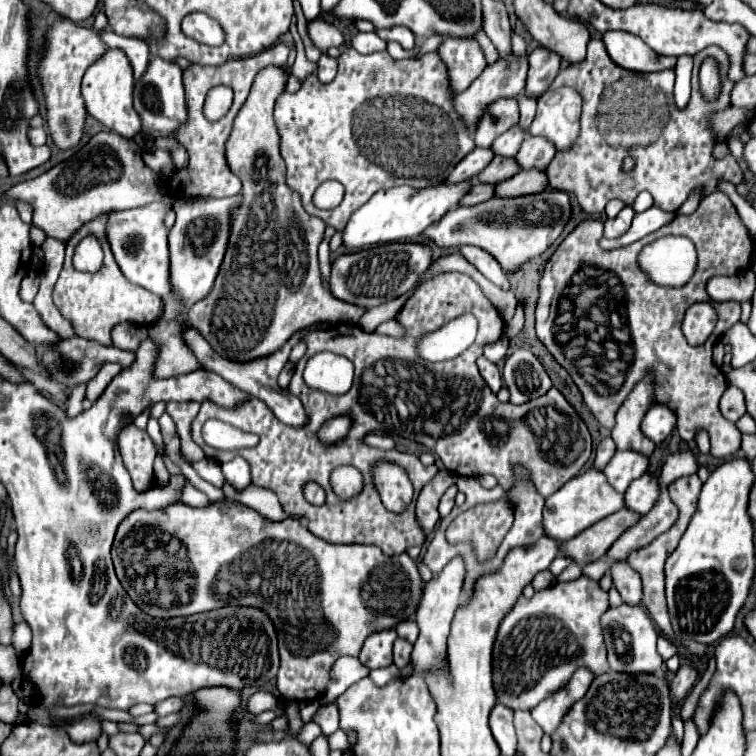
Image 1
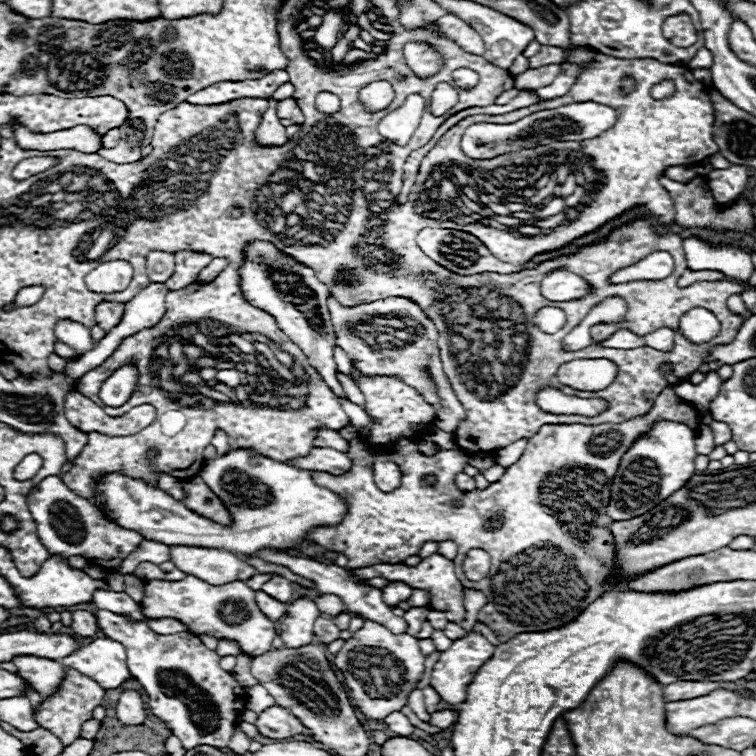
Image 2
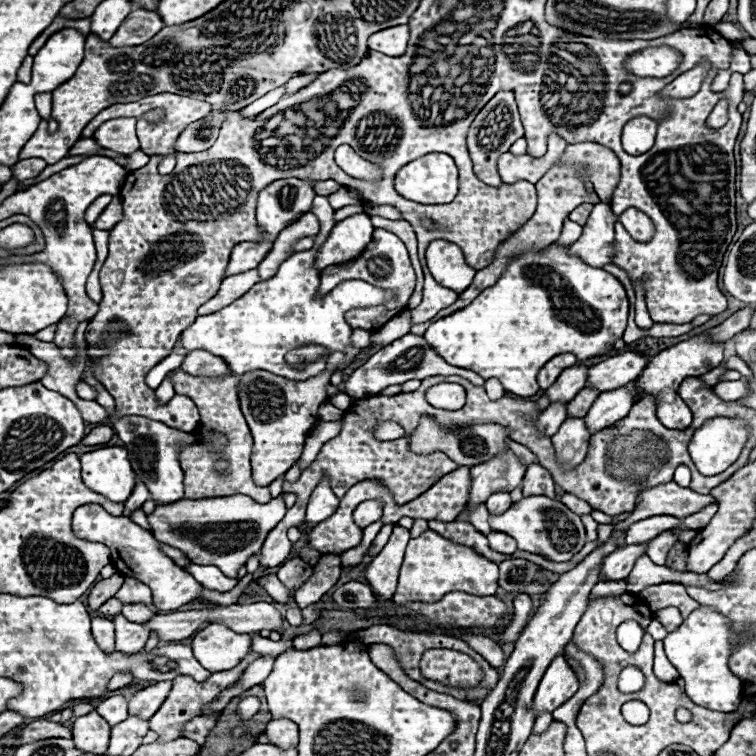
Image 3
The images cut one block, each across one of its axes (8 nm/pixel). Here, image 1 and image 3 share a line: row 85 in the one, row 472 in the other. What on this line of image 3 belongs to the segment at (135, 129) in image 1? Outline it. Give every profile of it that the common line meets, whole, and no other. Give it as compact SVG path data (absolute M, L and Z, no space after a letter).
M110 446L86 452L80 456L82 478L88 488L108 496L110 500L124 502L134 488L134 470L128 460L126 448Z

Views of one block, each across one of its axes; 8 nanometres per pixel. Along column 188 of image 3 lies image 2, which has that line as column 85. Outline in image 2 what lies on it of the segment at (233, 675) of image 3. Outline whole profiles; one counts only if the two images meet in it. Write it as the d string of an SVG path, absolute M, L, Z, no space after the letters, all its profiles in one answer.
M64 668L62 684L56 688L56 692L50 694L50 698L42 700L40 708L36 712L32 712L32 716L34 716L34 720L40 727L50 730L52 734L56 734L64 742L64 746L68 746L78 738L80 726L88 718L92 718L92 710L102 704L104 694L106 694L106 690L98 682L82 676L80 672Z

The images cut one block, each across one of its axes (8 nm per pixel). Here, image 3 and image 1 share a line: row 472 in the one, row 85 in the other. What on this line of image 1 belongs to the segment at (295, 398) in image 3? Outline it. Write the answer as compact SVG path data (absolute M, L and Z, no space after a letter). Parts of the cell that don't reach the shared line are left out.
M268 66L266 70L260 70L254 78L248 100L244 102L244 106L240 108L234 120L230 138L226 140L226 162L228 162L230 172L242 180L242 190L240 190L242 204L234 208L230 214L228 248L226 248L220 272L216 276L216 282L210 294L188 310L184 322L178 322L178 320L166 322L158 318L152 324L154 328L152 338L162 342L160 360L156 366L156 376L160 378L188 374L188 372L202 368L202 364L198 362L198 358L192 354L190 346L182 338L184 328L198 330L206 338L206 342L212 346L212 350L220 354L222 358L230 358L234 362L250 362L250 360L258 360L258 358L274 354L298 330L304 330L318 322L358 324L360 316L366 312L360 306L346 306L346 302L338 302L338 298L334 298L326 288L322 288L320 270L318 270L318 244L322 242L326 224L320 218L306 214L306 210L302 210L302 202L298 194L294 194L294 190L290 190L290 186L286 184L286 166L278 150L278 132L274 126L274 118L272 118L274 102L278 94L284 92L286 78L288 78L288 70L284 68Z

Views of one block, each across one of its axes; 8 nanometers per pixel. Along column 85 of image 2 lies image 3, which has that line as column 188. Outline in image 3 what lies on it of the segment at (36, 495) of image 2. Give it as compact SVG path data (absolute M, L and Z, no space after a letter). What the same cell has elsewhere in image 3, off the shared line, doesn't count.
M234 494L202 500L182 498L178 502L160 504L148 514L148 522L158 542L182 550L194 564L218 566L228 578L238 578L242 564L246 564L252 554L260 552L266 534L284 514L284 494L272 498L268 504L258 504L250 496Z

